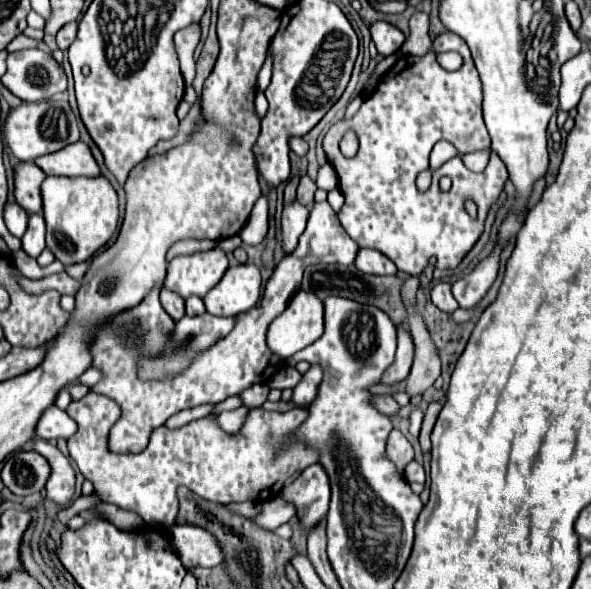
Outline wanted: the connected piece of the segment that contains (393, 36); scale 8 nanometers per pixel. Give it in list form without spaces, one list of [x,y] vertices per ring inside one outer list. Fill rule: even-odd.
[[[377,21],[369,29],[371,29],[371,37],[373,37],[373,43],[375,43],[377,51],[383,57],[389,57],[389,55],[397,53],[401,49],[403,41],[405,41],[405,35],[387,21]]]

